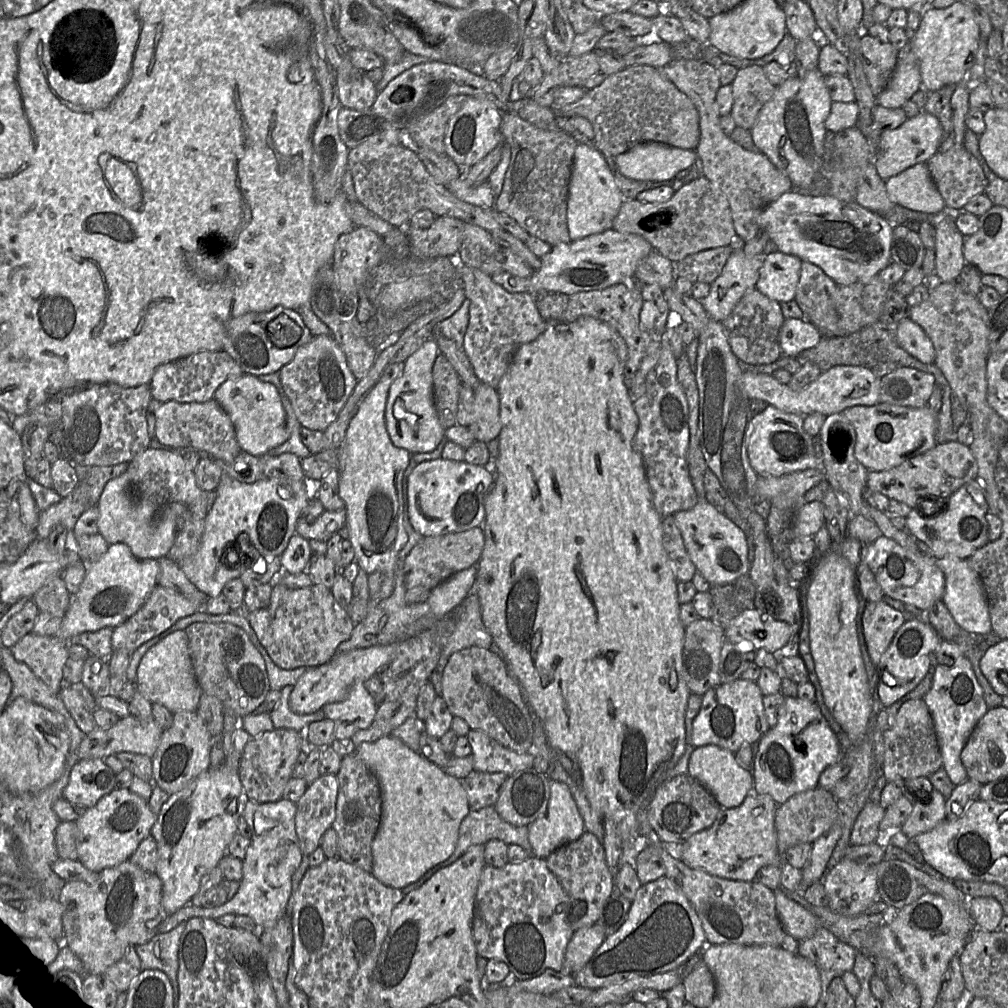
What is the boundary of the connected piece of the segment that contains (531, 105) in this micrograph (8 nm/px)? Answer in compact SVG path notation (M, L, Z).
M429 61L411 67L394 79L376 96L372 111L390 122L400 131L405 131L418 119L438 108L447 98L455 95L474 96L494 103L503 112L516 114L537 128L548 131L562 131L556 123L556 115L551 107L540 106L531 98L510 101L503 96L499 81L487 79L455 64Z

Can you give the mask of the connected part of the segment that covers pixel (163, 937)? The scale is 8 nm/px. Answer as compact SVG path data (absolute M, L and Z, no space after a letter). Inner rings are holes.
M182 922L172 930L157 933L147 943L136 946L141 969L159 969L163 971L172 984L173 996L176 1002L179 1002L179 945L185 925L186 922Z

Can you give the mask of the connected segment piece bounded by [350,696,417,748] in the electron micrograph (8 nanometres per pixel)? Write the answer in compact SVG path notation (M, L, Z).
M409 696L407 700L384 701L378 706L371 726L358 730L350 739L357 748L363 742L373 742L391 735L408 717L416 715L416 702L416 696Z

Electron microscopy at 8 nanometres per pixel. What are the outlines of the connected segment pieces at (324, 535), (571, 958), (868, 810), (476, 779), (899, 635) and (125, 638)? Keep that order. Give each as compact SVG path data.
M325 510L315 521L307 522L300 516L296 523L296 533L310 539L327 541L346 525L346 511Z
M595 923L574 931L565 951L563 970L575 973L582 969L606 939L602 926Z
M867 802L853 824L850 844L860 846L873 843L880 835L880 823L886 809L880 803Z
M473 770L460 780L468 797L470 809L480 810L494 806L499 790L508 775L502 772L483 772Z
M924 618L905 620L897 630L878 665L878 695L883 707L889 707L917 687L930 668L930 653L942 641Z
M158 584L136 613L114 627L111 638L112 647L114 650L126 650L128 653L133 653L143 643L159 635L179 619L189 616L199 609L202 608L182 594Z

